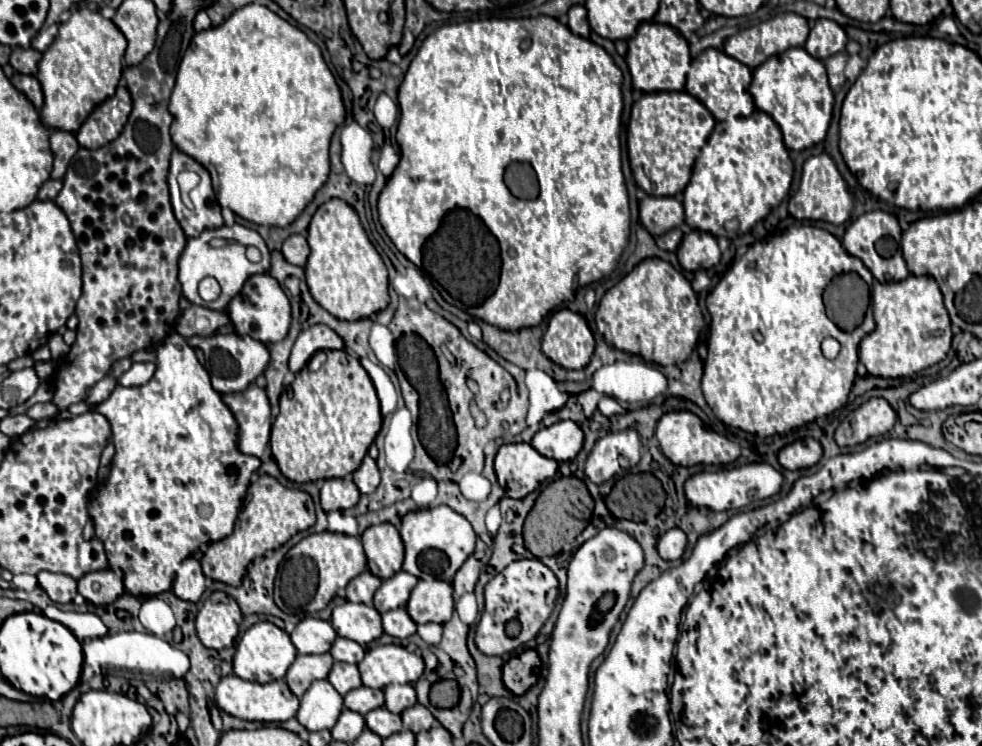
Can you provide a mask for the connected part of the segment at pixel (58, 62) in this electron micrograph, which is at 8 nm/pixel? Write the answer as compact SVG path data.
M85 7L73 11L71 17L61 23L59 35L39 61L37 81L45 95L39 115L41 123L49 129L77 133L89 113L99 103L115 95L123 74L125 47L127 39L123 33L99 11L89 11Z

